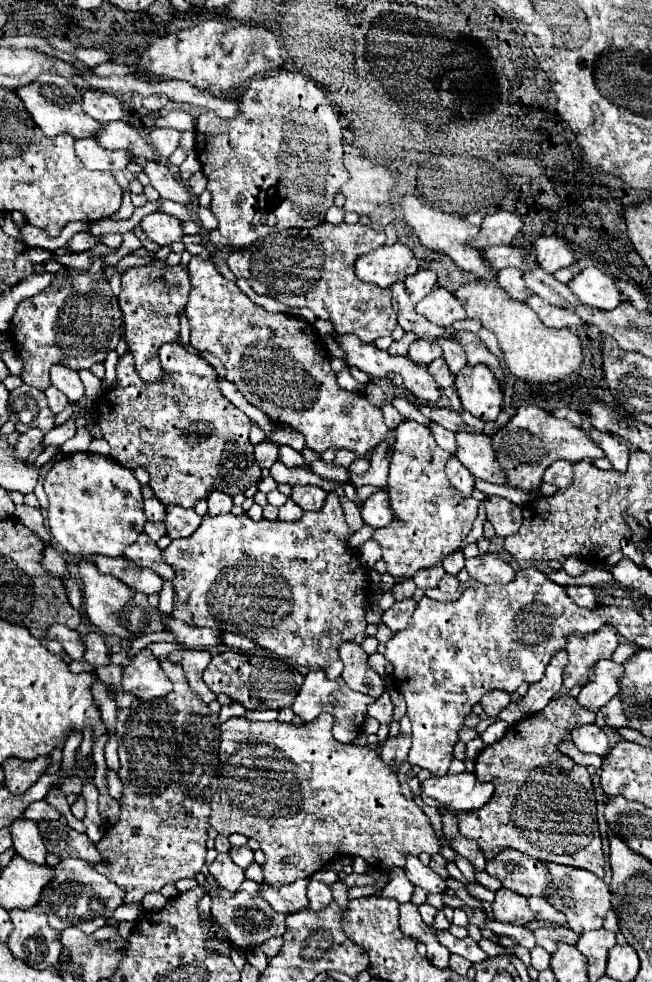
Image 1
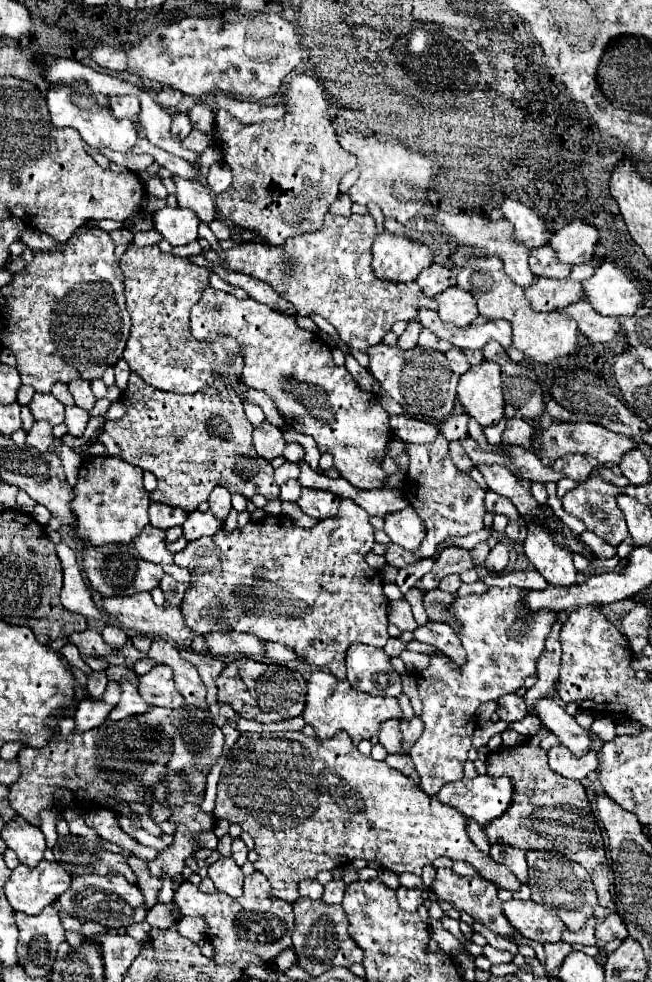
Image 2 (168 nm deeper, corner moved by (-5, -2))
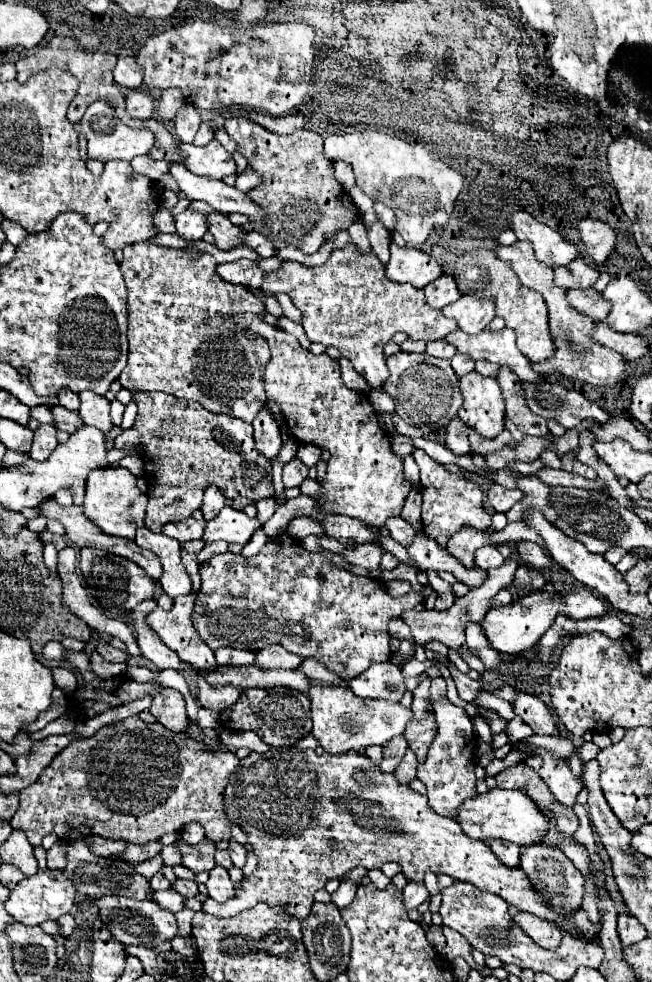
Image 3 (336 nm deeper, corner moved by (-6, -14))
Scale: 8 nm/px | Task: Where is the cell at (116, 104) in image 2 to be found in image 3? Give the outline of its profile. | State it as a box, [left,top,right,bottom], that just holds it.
[125,91,155,119]

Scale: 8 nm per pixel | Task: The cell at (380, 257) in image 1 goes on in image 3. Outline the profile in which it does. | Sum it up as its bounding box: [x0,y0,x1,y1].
[385,245,443,289]

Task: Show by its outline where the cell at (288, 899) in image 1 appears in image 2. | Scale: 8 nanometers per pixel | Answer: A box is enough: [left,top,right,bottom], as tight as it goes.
[298,881,322,899]

